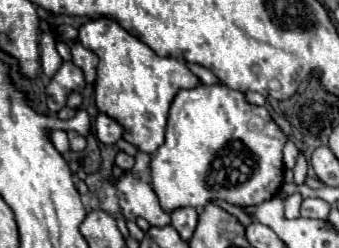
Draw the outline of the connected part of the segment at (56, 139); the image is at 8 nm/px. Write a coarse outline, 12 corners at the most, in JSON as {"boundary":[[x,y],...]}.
{"boundary":[[50,131],[52,145],[60,153],[70,149],[66,131]]}

